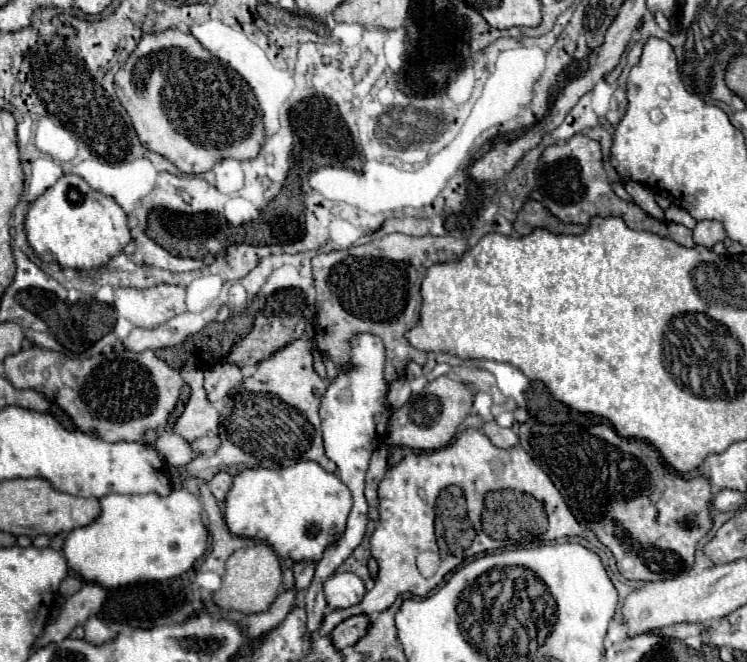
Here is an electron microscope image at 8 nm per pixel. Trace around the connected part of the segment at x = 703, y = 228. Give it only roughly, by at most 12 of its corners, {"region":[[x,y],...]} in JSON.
{"region":[[700,221],[694,227],[696,245],[710,249],[724,241],[718,221]]}

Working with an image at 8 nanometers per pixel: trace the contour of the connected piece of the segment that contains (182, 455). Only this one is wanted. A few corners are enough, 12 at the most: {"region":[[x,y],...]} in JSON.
{"region":[[173,429],[154,449],[168,467],[184,467],[198,457]]}

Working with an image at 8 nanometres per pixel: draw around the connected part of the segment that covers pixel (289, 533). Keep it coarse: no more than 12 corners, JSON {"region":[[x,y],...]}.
{"region":[[314,461],[236,475],[228,529],[318,563],[348,487]]}

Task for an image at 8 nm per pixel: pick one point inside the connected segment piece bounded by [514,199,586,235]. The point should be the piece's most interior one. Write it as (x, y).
(534, 215)

